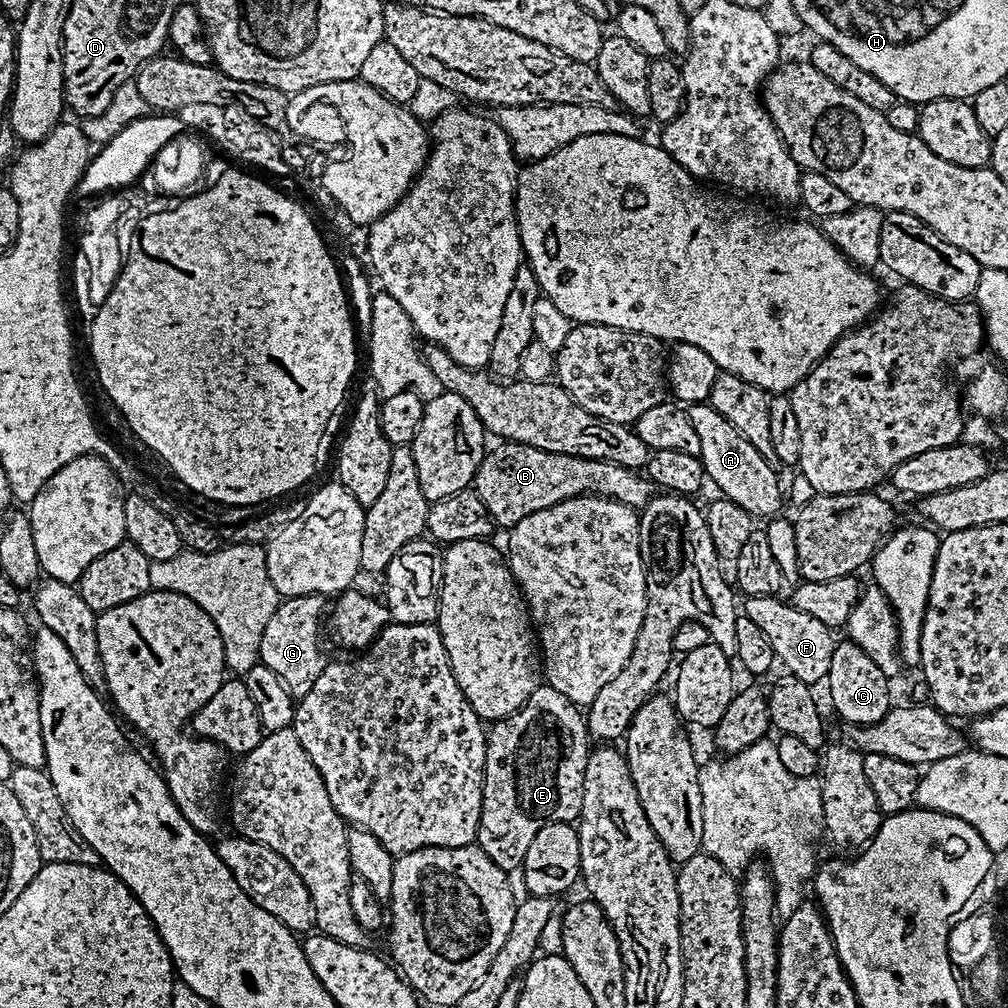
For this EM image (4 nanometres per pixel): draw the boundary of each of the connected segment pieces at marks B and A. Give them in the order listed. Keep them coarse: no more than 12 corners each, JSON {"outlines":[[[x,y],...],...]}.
{"outlines":[[[500,442],[474,490],[510,530],[576,496],[640,510],[647,475],[621,464]],[[711,404],[686,411],[704,475],[753,518],[780,508],[777,469]]]}

